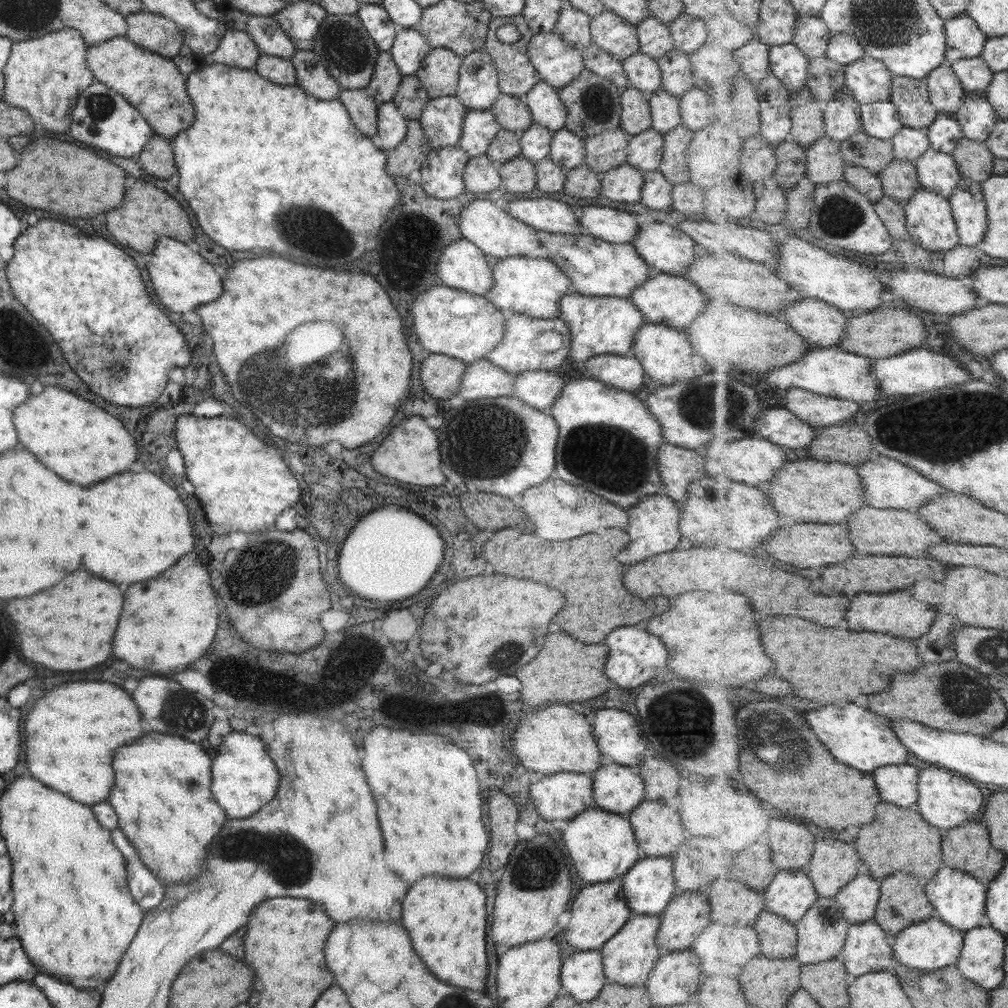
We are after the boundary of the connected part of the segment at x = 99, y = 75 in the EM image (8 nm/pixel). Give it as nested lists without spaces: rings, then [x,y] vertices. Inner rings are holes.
[[[124,36],[116,37],[106,42],[87,47],[85,55],[86,65],[94,76],[107,88],[120,94],[147,121],[153,134],[171,140],[176,134],[187,130],[193,122],[194,110],[192,102],[186,93],[185,82],[179,73],[175,59],[155,54],[133,41],[127,41]]]

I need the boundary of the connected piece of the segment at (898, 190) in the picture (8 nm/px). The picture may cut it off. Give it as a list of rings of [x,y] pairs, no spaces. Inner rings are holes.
[[[895,158],[877,175],[882,180],[885,194],[904,203],[923,188],[918,177],[918,167],[913,161]]]

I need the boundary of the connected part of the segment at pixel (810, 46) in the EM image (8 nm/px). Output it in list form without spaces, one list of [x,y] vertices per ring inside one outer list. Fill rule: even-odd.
[[[801,16],[798,17],[796,33],[793,44],[802,50],[807,59],[825,57],[828,44],[833,34],[822,17]]]

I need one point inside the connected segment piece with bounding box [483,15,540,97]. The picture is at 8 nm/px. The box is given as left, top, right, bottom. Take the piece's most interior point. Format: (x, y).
(516, 76)

